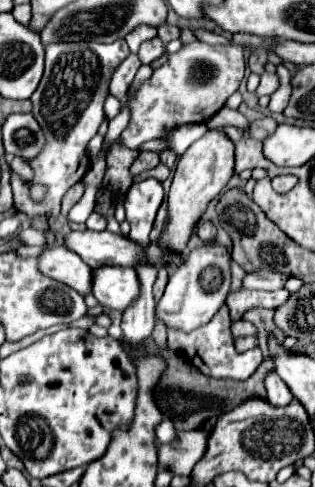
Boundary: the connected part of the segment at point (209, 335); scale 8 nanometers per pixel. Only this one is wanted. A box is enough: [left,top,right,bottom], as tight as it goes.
[168,304,264,380]

